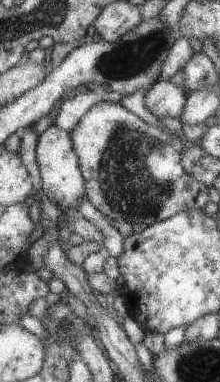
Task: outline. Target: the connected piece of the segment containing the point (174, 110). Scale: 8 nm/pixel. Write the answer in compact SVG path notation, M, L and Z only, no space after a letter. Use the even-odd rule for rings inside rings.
M158 80L145 93L145 107L155 116L161 118L181 118L188 101L187 91L173 81Z

